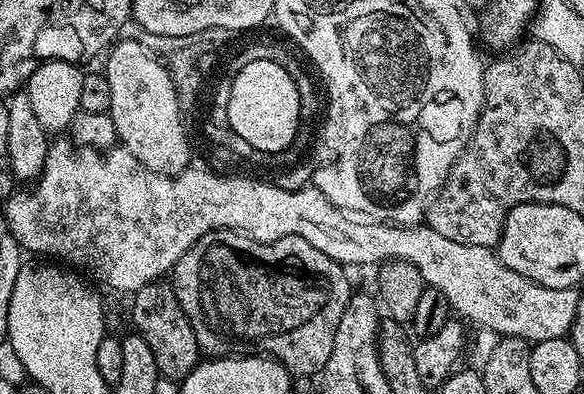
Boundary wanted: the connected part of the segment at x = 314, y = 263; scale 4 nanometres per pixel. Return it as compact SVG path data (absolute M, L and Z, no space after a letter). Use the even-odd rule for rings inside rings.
M286 236L280 240L275 240L275 260L283 258L295 258L295 260L303 260L301 256L309 254L309 268L317 270L317 272L342 272L339 280L335 280L333 284L333 298L331 302L325 306L325 310L315 316L309 324L305 324L303 328L283 336L283 338L275 338L275 340L267 340L263 344L263 348L267 350L249 350L249 356L269 356L273 360L278 360L284 364L287 371L295 378L315 378L322 373L324 366L329 362L329 354L333 354L333 338L337 338L337 326L341 323L341 314L345 314L345 306L351 301L353 295L353 287L351 288L348 273L345 271L344 265L337 263L333 258L329 258L329 254L321 254L321 250L317 250L317 246L309 246L309 242L305 242L305 238L297 238L296 236Z

